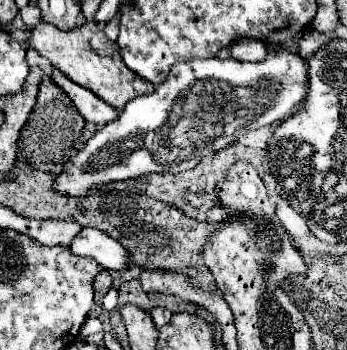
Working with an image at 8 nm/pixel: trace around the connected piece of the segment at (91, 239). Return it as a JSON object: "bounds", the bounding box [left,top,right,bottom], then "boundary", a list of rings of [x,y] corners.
{"bounds":[72,228,130,270],"boundary":[[[82,228],[76,238],[72,238],[72,254],[80,258],[92,258],[106,270],[122,270],[130,266],[128,250],[96,228]]]}

